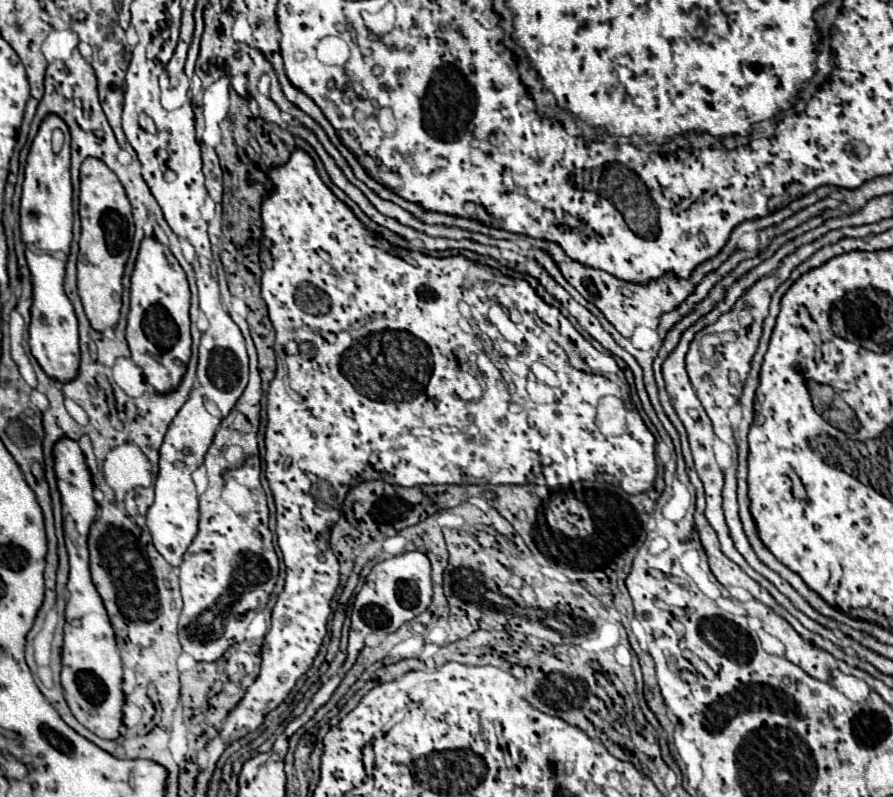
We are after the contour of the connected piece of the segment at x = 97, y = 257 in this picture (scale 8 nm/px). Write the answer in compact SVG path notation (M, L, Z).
M89 157L81 165L81 193L79 193L79 217L81 239L77 257L77 287L83 301L83 309L93 329L113 329L121 309L121 277L125 261L131 251L131 239L135 233L131 203L117 175L95 157Z

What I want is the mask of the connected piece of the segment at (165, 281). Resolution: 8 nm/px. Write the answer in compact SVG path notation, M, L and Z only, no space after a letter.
M145 237L131 273L131 309L125 333L133 361L143 369L145 379L157 393L177 389L185 375L191 357L190 301L185 271L171 249L155 237Z

